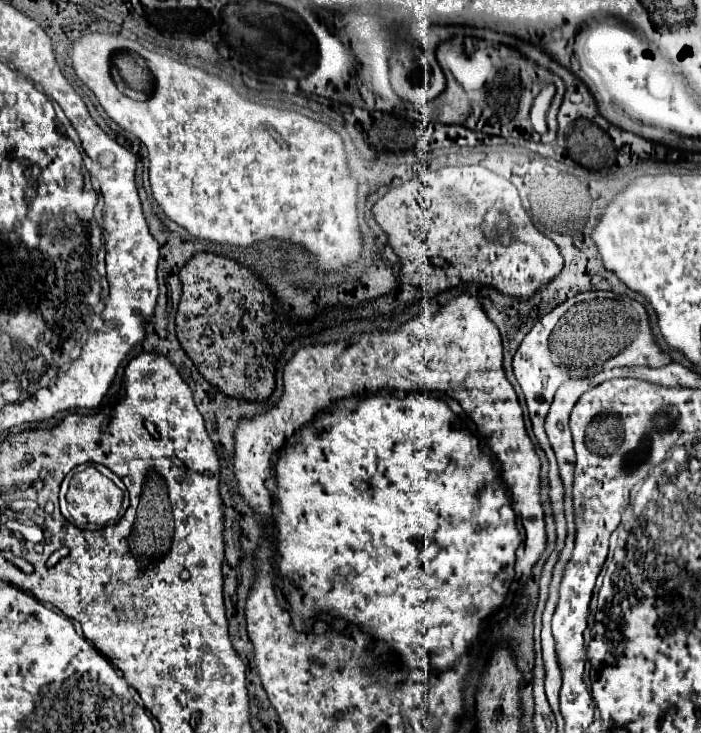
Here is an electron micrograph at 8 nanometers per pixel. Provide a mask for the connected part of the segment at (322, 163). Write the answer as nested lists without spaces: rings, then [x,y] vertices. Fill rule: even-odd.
[[[89,33],[89,35],[81,37],[79,41],[73,43],[71,59],[73,59],[73,69],[75,69],[77,77],[95,93],[95,97],[101,103],[101,107],[105,109],[105,113],[121,129],[135,133],[147,145],[147,149],[149,149],[149,181],[151,181],[153,197],[159,203],[159,207],[163,209],[163,213],[171,221],[175,221],[183,229],[187,229],[193,237],[201,237],[201,239],[209,239],[209,241],[217,241],[217,243],[229,243],[229,245],[237,245],[237,247],[249,247],[249,245],[253,245],[261,239],[267,239],[267,237],[293,241],[293,243],[303,245],[315,257],[317,267],[321,267],[323,271],[341,271],[349,263],[359,259],[359,255],[361,255],[361,233],[359,233],[359,225],[357,225],[357,181],[349,175],[343,141],[331,127],[327,127],[325,123],[313,121],[313,119],[309,119],[301,113],[295,113],[295,111],[281,111],[281,109],[275,109],[275,107],[265,107],[265,105],[253,103],[253,101],[241,97],[227,81],[223,81],[215,75],[209,75],[209,73],[205,73],[197,67],[189,67],[185,63],[179,63],[179,61],[175,61],[167,55],[147,51],[137,41],[129,41],[129,39],[123,39],[123,37],[117,37],[117,35]],[[123,51],[125,53],[131,53],[131,51],[139,53],[145,59],[145,65],[147,65],[147,69],[151,71],[151,75],[155,79],[155,91],[145,101],[133,101],[115,87],[115,81],[111,77],[111,57],[115,53],[123,53]]]

